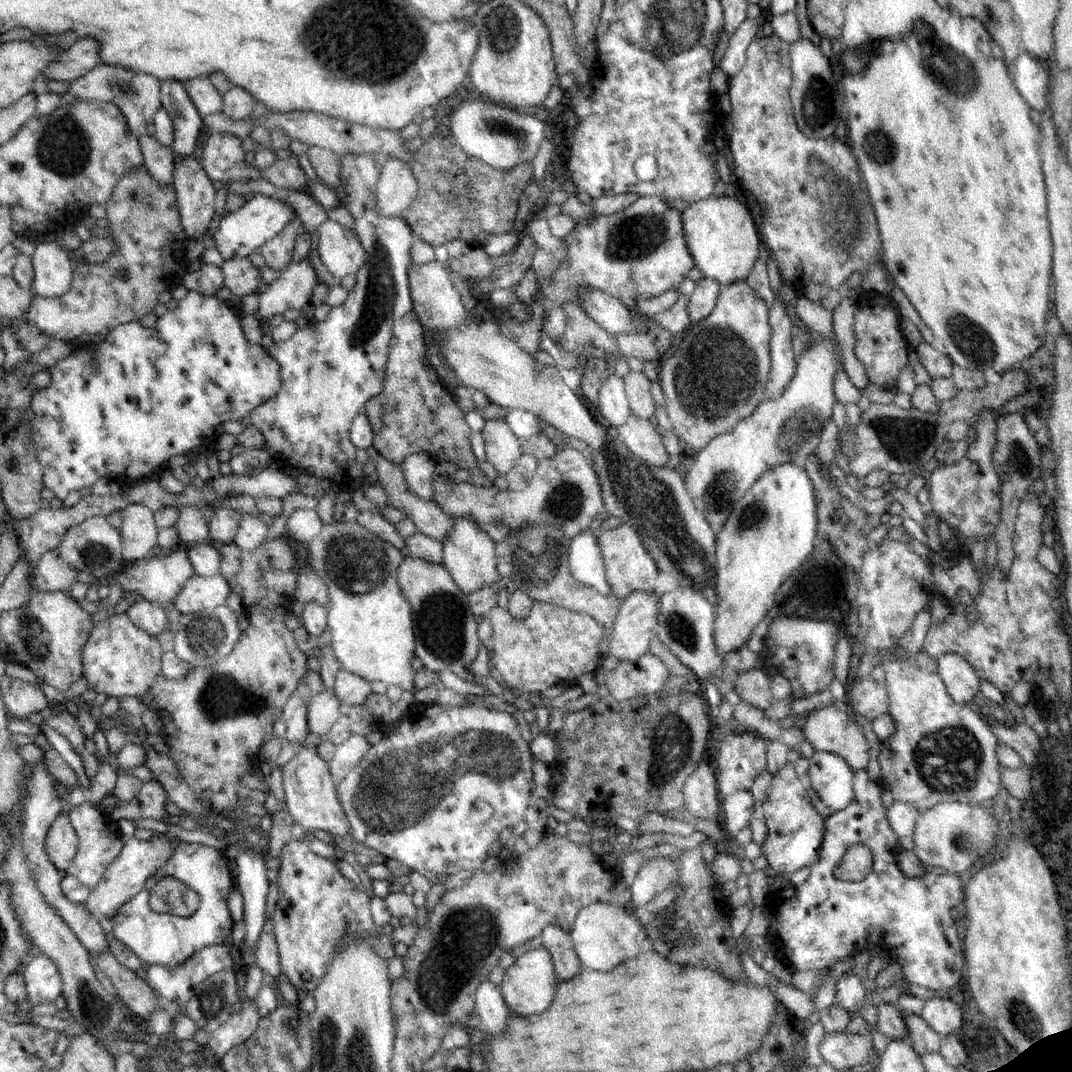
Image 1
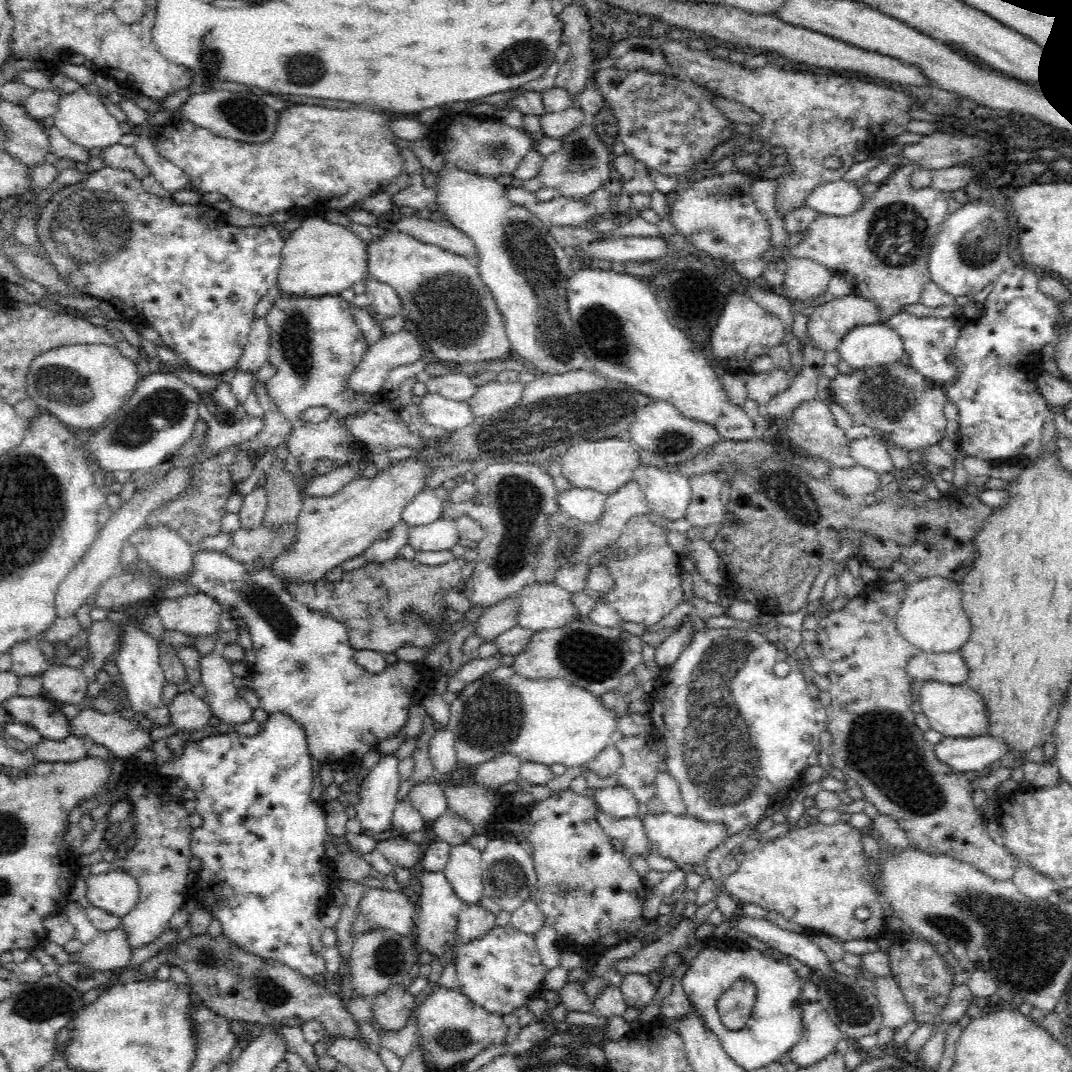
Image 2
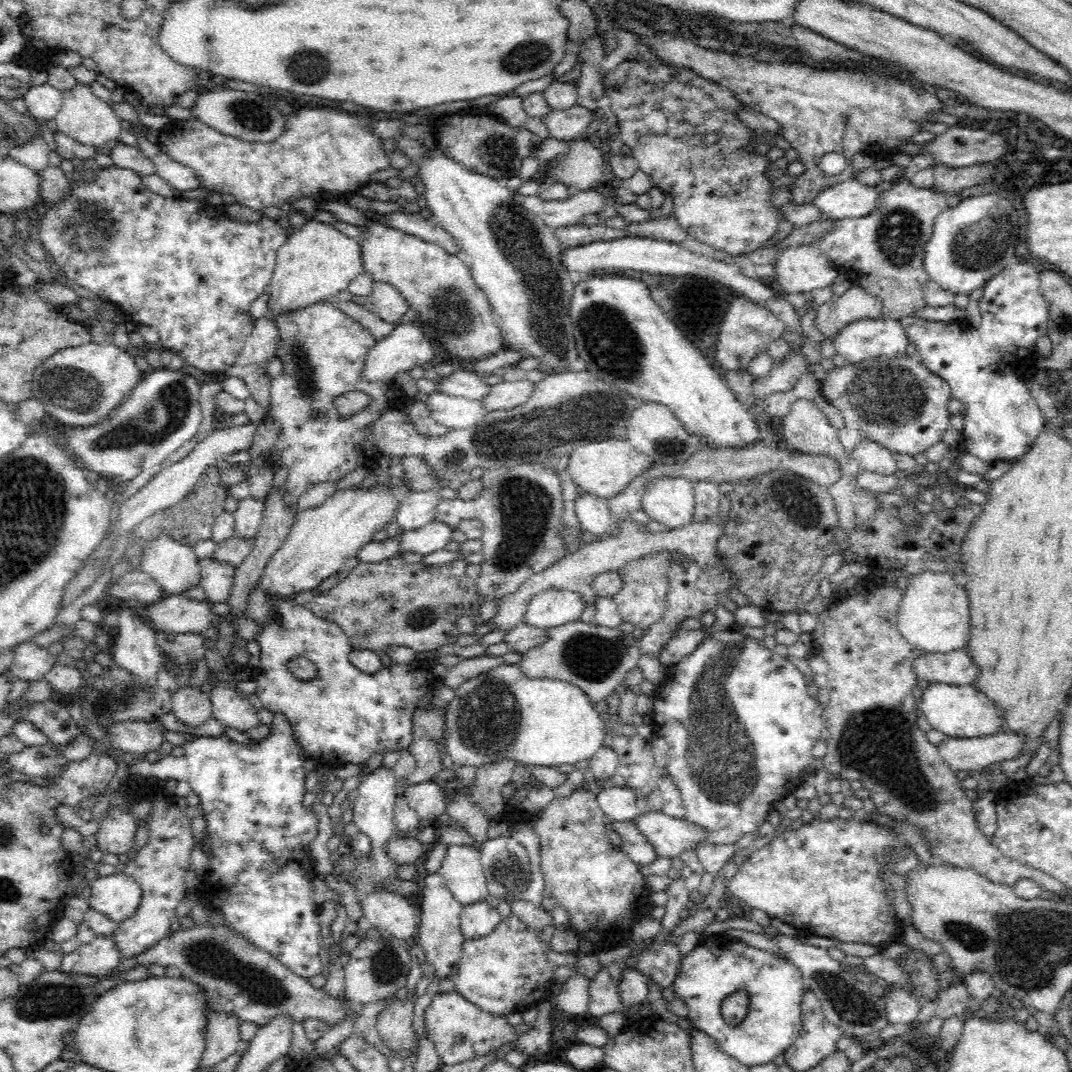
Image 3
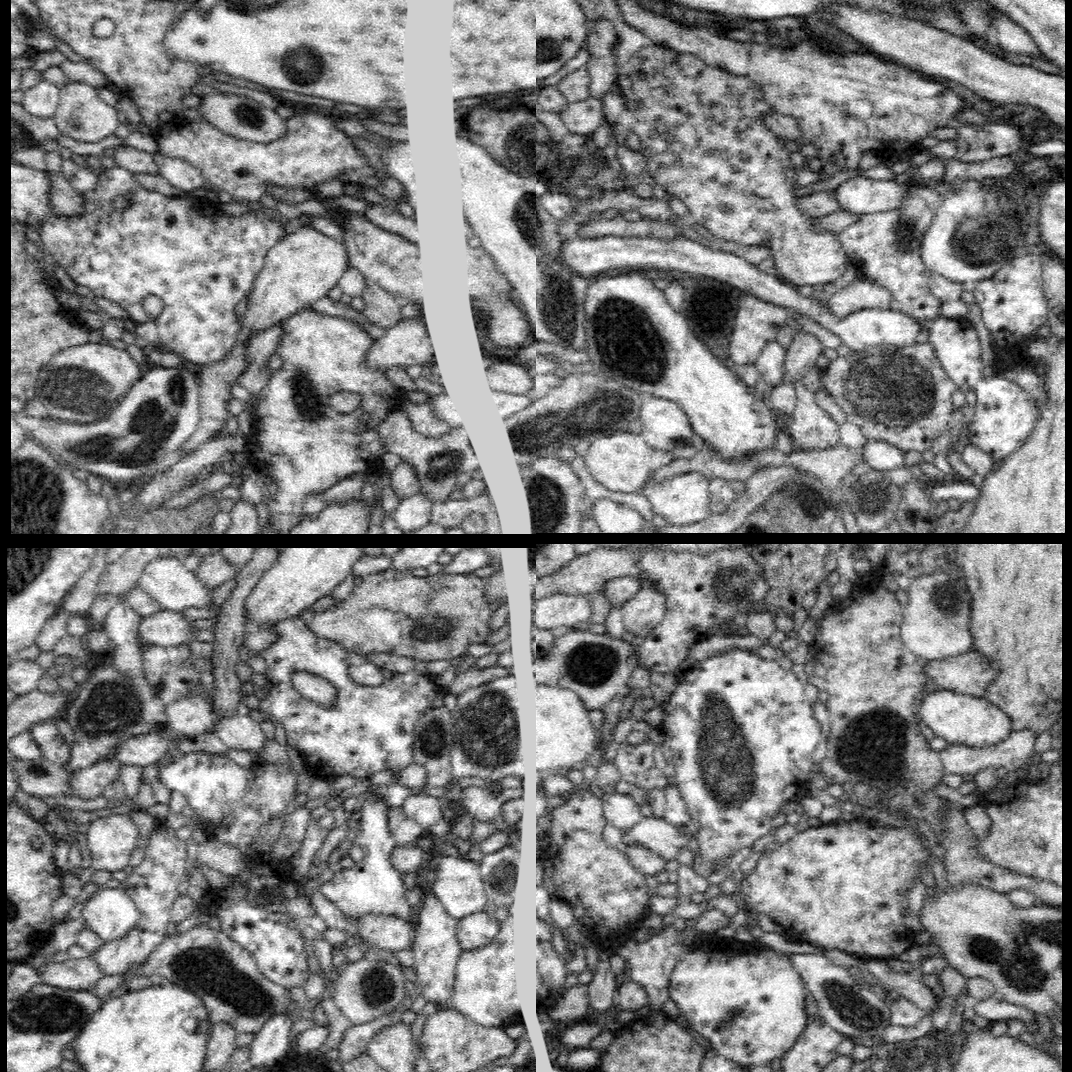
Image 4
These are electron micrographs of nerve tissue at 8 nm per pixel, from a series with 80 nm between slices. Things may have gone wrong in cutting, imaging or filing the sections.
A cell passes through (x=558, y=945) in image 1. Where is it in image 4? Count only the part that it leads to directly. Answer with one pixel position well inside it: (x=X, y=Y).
(x=969, y=675)

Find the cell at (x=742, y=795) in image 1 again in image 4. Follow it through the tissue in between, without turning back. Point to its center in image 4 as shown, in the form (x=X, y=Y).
(x=877, y=455)

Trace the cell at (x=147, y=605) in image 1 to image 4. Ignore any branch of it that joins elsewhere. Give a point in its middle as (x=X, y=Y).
(x=477, y=931)

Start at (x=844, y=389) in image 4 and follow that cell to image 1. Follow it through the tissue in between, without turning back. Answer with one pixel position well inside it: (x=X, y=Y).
(x=796, y=830)

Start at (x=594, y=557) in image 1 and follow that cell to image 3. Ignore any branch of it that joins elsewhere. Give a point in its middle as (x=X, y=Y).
(x=593, y=514)

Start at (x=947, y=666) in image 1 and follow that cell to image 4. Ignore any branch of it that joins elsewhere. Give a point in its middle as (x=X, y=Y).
(x=861, y=197)

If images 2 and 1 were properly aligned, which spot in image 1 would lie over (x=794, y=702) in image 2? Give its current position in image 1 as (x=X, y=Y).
(x=477, y=837)

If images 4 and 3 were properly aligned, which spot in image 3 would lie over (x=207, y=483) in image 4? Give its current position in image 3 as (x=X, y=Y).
(x=209, y=484)

